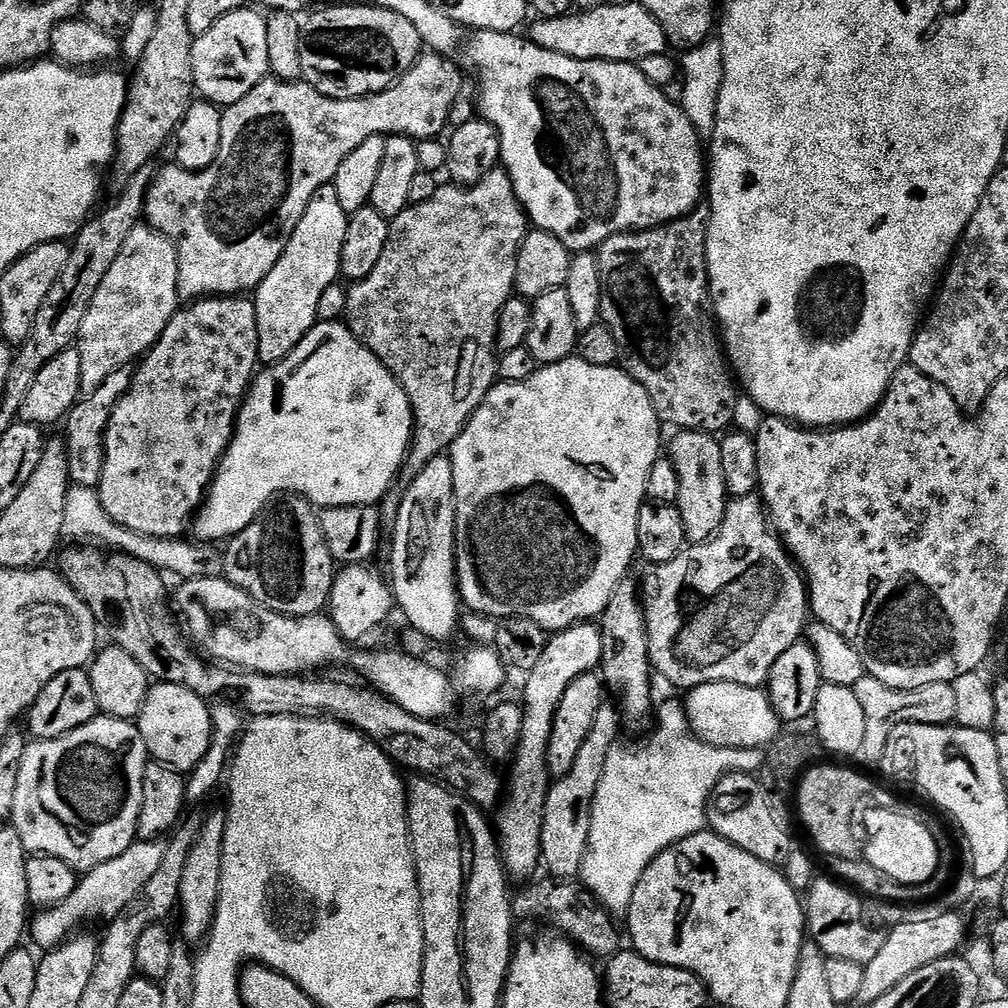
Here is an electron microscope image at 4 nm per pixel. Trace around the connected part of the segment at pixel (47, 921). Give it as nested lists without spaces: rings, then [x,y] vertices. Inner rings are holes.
[[[165,839],[133,841],[117,858],[108,859],[85,873],[77,881],[74,892],[66,902],[37,913],[30,924],[30,938],[32,936],[35,944],[42,948],[42,951],[49,952],[60,947],[84,922],[102,917],[111,920],[130,902],[136,900],[146,883],[154,878],[156,871],[161,869],[167,850],[168,843]]]

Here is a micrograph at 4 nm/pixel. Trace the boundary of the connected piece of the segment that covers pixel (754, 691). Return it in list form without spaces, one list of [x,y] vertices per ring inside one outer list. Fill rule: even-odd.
[[[706,682],[687,693],[685,711],[688,714],[688,726],[692,735],[704,744],[715,748],[759,748],[767,749],[781,735],[782,721],[774,710],[767,691],[764,688],[738,686],[734,682]]]

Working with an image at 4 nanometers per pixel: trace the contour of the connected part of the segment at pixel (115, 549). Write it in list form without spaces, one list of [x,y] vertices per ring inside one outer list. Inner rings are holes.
[[[69,487],[64,511],[64,536],[80,546],[89,544],[101,550],[111,550],[113,553],[152,564],[165,573],[177,572],[181,581],[224,576],[224,552],[216,549],[219,547],[215,543],[191,542],[192,544],[187,544],[187,539],[184,538],[163,540],[134,534],[134,530],[126,530],[126,526],[118,526],[118,522],[114,522],[110,514],[106,514],[100,501],[100,493],[96,488]]]

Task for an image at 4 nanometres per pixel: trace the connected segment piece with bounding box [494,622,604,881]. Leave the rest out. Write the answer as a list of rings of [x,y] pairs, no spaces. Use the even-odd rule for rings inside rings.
[[[592,622],[576,624],[572,628],[555,633],[548,641],[542,659],[534,665],[534,670],[530,670],[523,677],[522,734],[518,738],[516,754],[510,761],[512,769],[509,770],[508,776],[506,772],[506,791],[495,813],[496,824],[494,820],[500,858],[509,877],[517,876],[518,879],[527,881],[537,875],[536,867],[538,869],[541,867],[540,847],[544,807],[554,779],[548,772],[546,758],[546,750],[550,746],[550,730],[554,730],[560,703],[574,678],[582,678],[582,674],[587,672],[596,672],[601,667],[603,659],[602,632],[599,627]],[[527,876],[532,877],[527,878]]]

